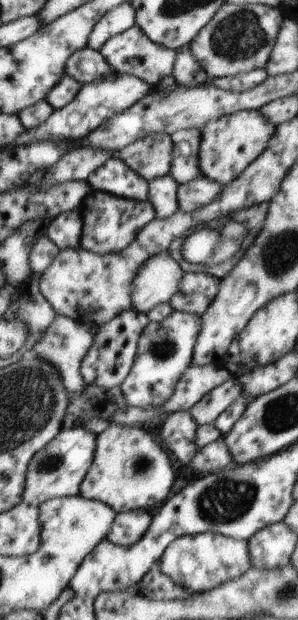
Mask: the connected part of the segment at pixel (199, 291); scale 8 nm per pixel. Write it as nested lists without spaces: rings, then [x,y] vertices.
[[[187,272],[170,303],[176,311],[189,312],[201,317],[216,298],[220,283],[220,279],[208,273]]]

